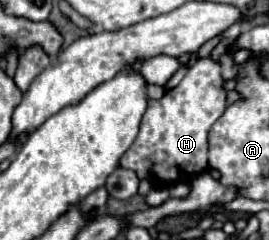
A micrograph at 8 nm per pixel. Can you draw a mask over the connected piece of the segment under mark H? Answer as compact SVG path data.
M209 57L197 59L175 89L167 91L159 101L149 101L141 131L121 157L121 167L133 169L139 179L155 177L167 185L191 181L195 175L207 171L207 133L225 107L221 65Z

